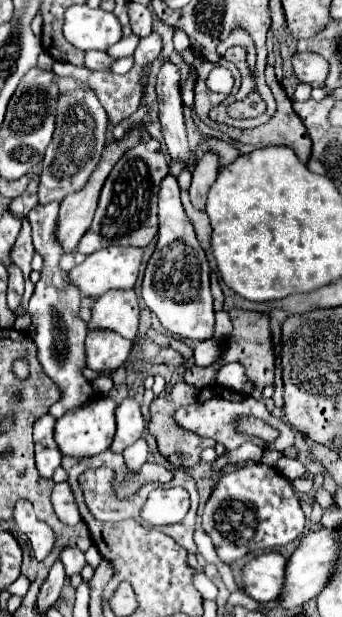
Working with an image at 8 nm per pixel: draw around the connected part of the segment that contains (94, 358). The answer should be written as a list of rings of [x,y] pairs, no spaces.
[[[88,332],[86,336],[86,362],[92,370],[122,366],[132,350],[132,342],[114,336],[114,332]]]

